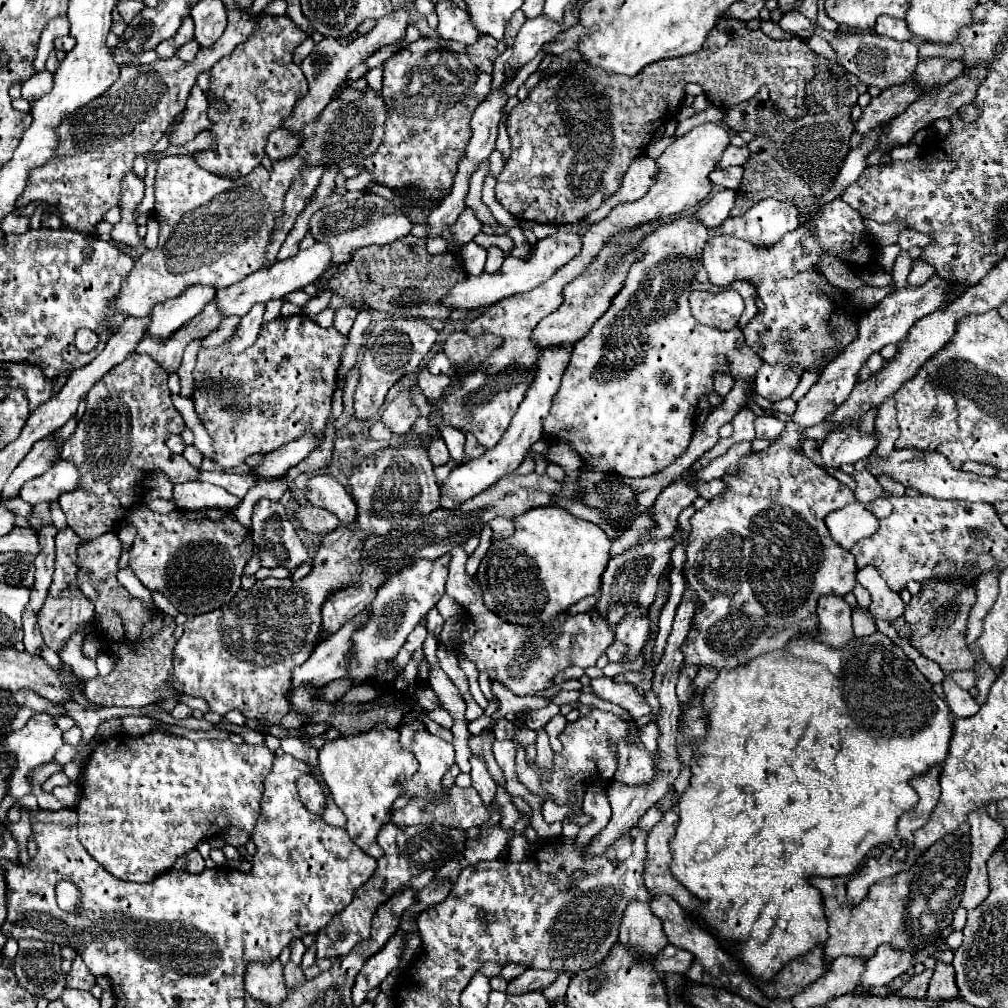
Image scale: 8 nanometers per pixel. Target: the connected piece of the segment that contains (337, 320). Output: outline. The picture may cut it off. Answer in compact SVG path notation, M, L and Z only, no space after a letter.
M346 303L346 305L342 305L342 307L338 307L338 309L336 309L332 327L334 327L337 331L340 331L342 335L348 335L348 331L352 329L354 319L356 319L357 315L358 307L354 307L354 305Z

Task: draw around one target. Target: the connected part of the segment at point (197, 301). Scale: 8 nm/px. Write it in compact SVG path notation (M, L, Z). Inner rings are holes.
M190 285L178 297L158 303L150 313L148 335L170 337L186 321L196 317L212 299L216 289L212 285Z

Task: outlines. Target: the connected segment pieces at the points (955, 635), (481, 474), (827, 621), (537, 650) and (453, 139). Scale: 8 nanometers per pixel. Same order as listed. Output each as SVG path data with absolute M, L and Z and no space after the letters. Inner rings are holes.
M934 581L934 585L922 585L922 591L912 597L912 601L904 607L906 623L912 629L910 643L930 661L938 663L942 671L956 671L956 669L972 669L976 663L976 657L970 653L964 631L966 631L966 619L976 603L976 591L974 587L964 585L950 585L944 581Z
M562 345L560 349L546 349L540 357L540 367L534 379L534 385L528 389L524 401L520 403L514 419L510 421L510 427L506 429L506 433L502 435L502 439L498 441L496 447L488 449L482 457L472 459L470 463L462 463L458 467L454 467L450 471L450 475L440 483L440 507L438 509L456 509L458 505L462 505L466 499L476 497L478 493L486 491L490 485L494 485L498 479L502 479L504 475L516 471L520 467L520 463L524 461L526 453L530 451L530 447L542 437L542 421L550 411L552 405L552 397L558 391L560 385L560 377L568 365L572 351Z
M820 597L818 601L818 627L820 641L832 649L842 649L852 635L852 609L842 597Z
M458 545L458 549L452 549L450 553L452 553L452 561L450 561L446 593L452 595L466 613L462 619L462 633L458 645L460 659L472 661L478 673L486 671L492 681L500 681L514 695L528 697L528 695L536 695L538 691L550 689L554 685L554 677L566 667L596 665L598 657L614 641L612 627L604 617L598 615L596 609L584 615L582 613L570 615L562 611L554 619L536 623L532 627L522 627L502 621L496 613L484 607L482 589L476 577L464 571L468 557L462 551L462 545Z
M482 35L474 45L420 37L384 63L382 97L388 109L384 139L378 151L362 161L364 171L372 173L372 185L408 193L420 205L440 203L452 191L458 161L470 141L470 117L488 97L494 61L504 49L506 41L496 41L490 35ZM426 71L440 83L440 93L422 93L422 79L432 85Z

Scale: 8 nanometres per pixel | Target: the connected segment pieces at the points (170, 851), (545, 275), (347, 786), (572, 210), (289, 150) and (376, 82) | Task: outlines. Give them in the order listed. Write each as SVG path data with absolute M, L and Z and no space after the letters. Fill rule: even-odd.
M146 733L140 737L120 735L96 745L90 761L82 769L82 793L76 805L78 835L86 851L114 877L146 883L168 871L176 857L188 853L202 839L234 825L252 833L264 777L270 773L274 753L266 745L234 745L226 741L188 741L166 733Z
M554 233L548 235L544 239L540 239L536 243L536 249L532 251L532 259L530 261L522 261L516 257L506 257L502 269L494 275L482 273L478 277L474 275L466 275L466 279L462 283L456 283L444 297L442 297L442 305L446 305L452 311L478 311L484 309L488 305L498 303L504 297L510 297L514 293L522 293L522 291L530 291L538 285L542 285L546 279L550 279L562 265L566 265L570 259L574 259L580 251L580 237L574 233Z
M384 721L376 723L370 731L358 735L340 735L326 741L318 755L320 771L332 789L334 803L346 815L346 831L350 839L370 857L382 857L376 835L384 823L390 821L390 805L400 797L398 775L412 775L418 761L410 751L404 751L398 741L398 729L390 729Z
M720 17L700 51L678 59L656 61L634 77L606 73L586 61L578 61L566 71L542 77L538 85L528 91L526 99L510 111L508 135L512 141L512 155L504 173L498 175L496 197L502 207L520 221L524 219L556 227L578 223L620 189L630 163L644 155L644 149L654 139L654 133L676 115L676 109L682 107L686 83L700 83L704 93L712 97L710 101L720 109L748 101L762 85L768 85L774 111L788 119L800 119L806 115L806 83L814 75L814 65L814 53L806 41L798 37L774 41L762 31L746 29L744 21L730 17Z
M278 129L268 137L266 155L272 161L284 161L284 159L294 157L298 145L300 145L300 139L296 139L292 133L286 133L284 129Z
M378 66L369 70L366 75L368 86L381 93L383 82L383 67Z

